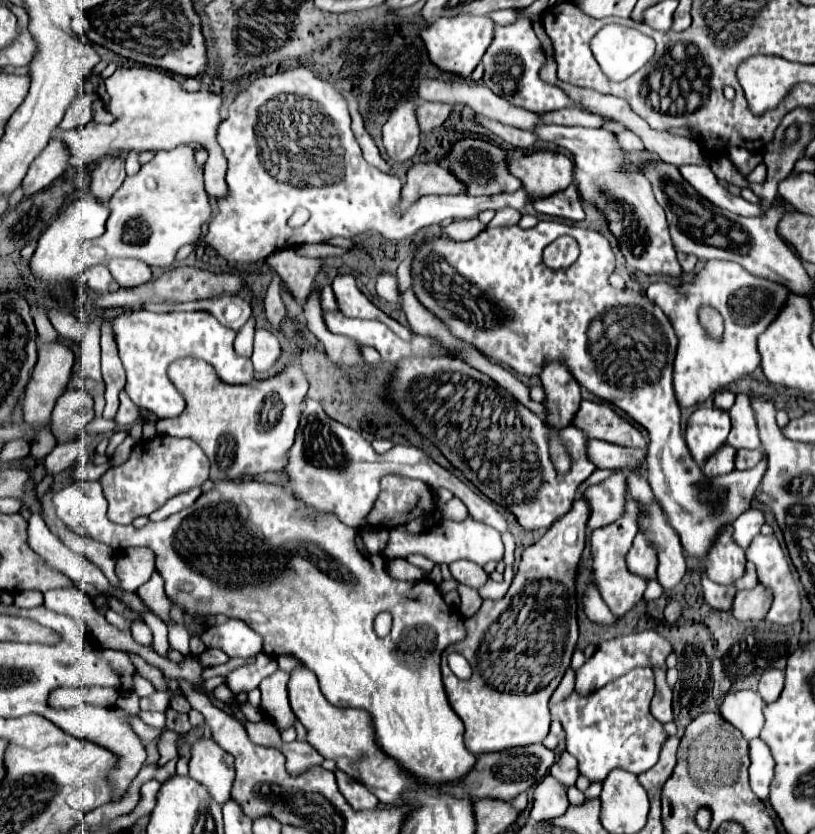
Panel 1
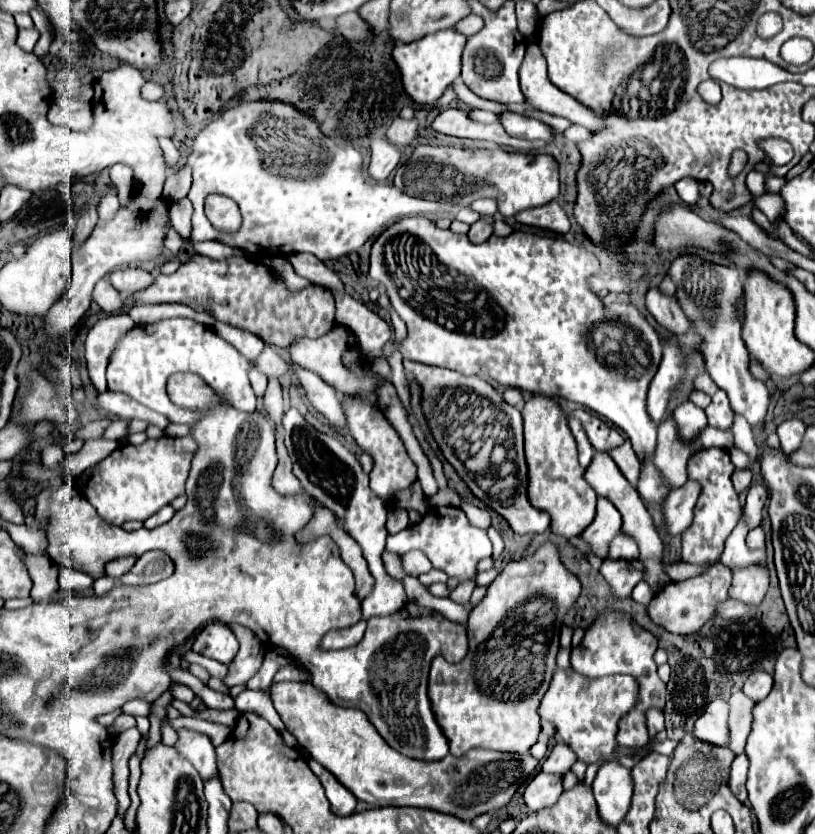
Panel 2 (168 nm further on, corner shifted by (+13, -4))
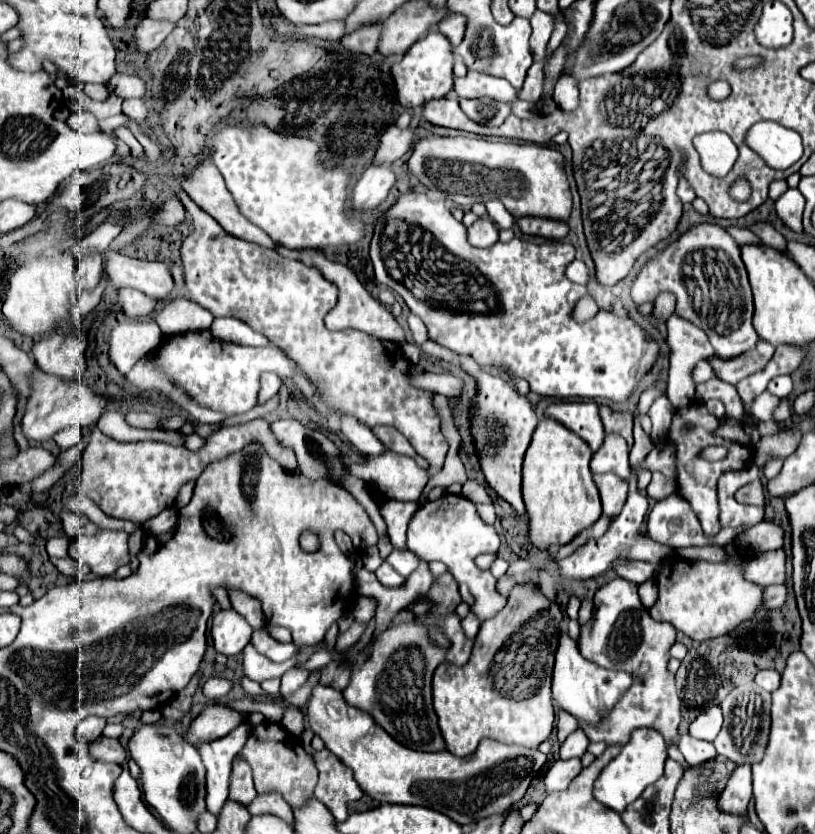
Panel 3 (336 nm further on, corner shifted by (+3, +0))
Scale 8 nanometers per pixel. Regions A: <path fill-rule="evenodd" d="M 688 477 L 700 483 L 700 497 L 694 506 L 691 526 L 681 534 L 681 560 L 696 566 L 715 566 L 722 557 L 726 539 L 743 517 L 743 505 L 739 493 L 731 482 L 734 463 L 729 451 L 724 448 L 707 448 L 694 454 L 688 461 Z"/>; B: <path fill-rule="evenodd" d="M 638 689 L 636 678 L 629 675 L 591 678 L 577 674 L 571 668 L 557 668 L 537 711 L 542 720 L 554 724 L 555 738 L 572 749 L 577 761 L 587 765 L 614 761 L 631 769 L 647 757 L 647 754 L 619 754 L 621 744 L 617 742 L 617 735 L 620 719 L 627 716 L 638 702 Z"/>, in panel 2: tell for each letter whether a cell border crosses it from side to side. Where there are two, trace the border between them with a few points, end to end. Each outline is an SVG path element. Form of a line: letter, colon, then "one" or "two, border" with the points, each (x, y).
A: one
B: one

